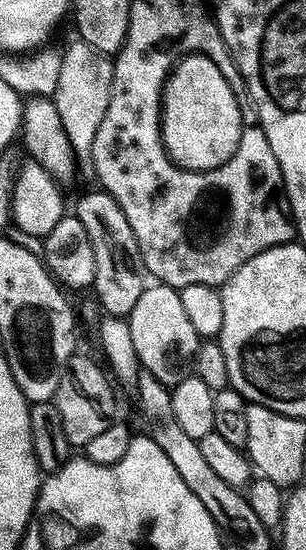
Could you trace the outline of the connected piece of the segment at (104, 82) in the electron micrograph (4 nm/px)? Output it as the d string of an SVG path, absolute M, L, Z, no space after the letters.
M73 40L68 47L63 47L60 59L62 69L58 72L58 88L54 91L58 120L62 120L62 128L66 128L66 140L70 140L70 148L76 157L79 177L92 180L96 177L92 163L94 136L110 104L113 59L79 40Z

